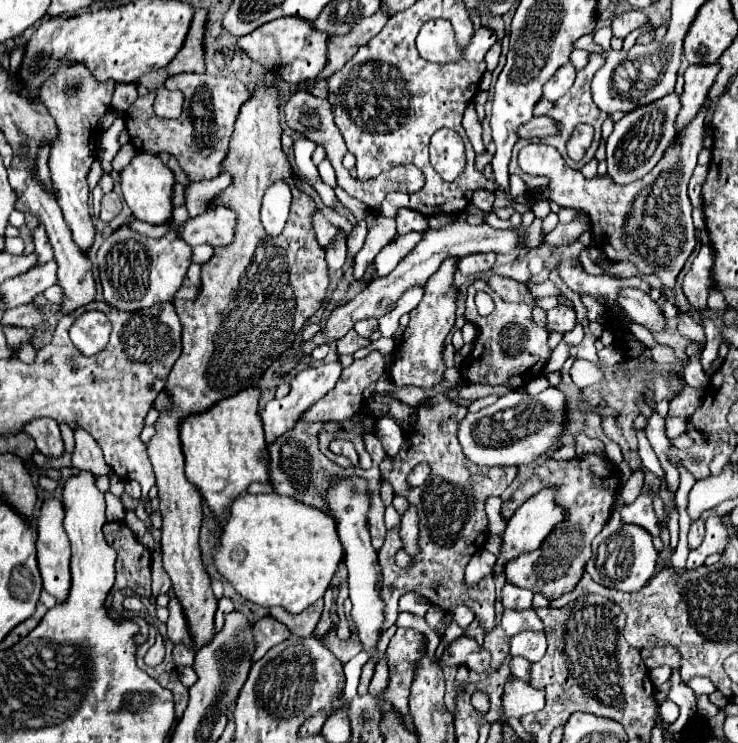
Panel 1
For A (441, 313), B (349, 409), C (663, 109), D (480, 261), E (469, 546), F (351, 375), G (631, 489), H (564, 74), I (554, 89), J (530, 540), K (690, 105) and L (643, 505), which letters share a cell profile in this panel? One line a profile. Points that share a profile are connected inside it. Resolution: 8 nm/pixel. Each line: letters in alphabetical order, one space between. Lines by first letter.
A
B F
C
D
E
G
H I
J
K
L

